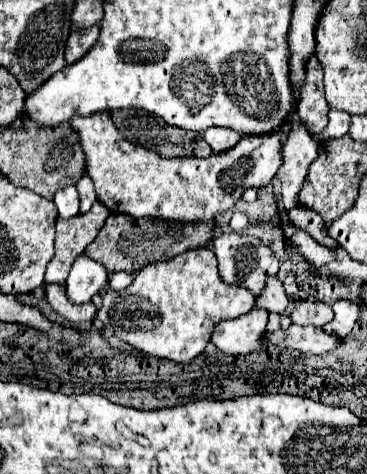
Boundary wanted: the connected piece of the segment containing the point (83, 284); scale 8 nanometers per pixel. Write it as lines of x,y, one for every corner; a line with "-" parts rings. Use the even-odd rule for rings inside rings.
88,255
76,257
72,271
66,279
66,295
72,303
88,303
94,295
102,293
108,285
108,273
104,265
96,263

